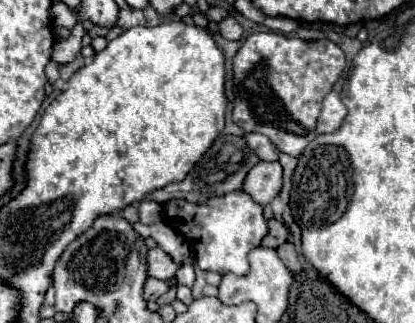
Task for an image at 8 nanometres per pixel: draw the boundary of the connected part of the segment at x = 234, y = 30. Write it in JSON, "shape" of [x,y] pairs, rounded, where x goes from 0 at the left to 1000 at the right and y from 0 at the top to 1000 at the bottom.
{"shape":[[[549,50],[549,56],[540,56],[540,62],[530,68],[530,105],[535,105],[535,118],[545,118],[545,124],[578,124],[578,111],[583,111],[583,80],[578,80],[559,50]]]}

